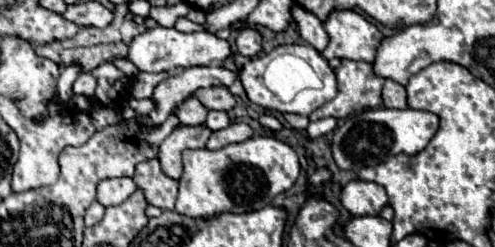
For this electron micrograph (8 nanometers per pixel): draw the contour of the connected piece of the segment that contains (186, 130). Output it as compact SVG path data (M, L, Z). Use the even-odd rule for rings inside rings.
M178 125L160 145L158 159L162 163L162 171L168 177L178 179L182 175L182 151L204 147L210 135L212 131L206 129L206 125Z

